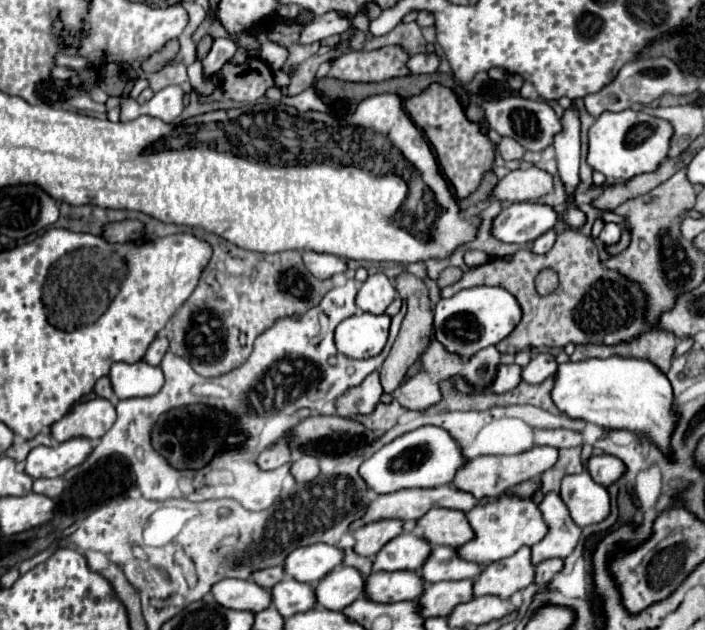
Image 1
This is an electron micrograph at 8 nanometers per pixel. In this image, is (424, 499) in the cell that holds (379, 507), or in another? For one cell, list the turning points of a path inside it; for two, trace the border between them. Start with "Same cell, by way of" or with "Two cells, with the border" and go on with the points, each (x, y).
Same cell, by way of (403, 500)

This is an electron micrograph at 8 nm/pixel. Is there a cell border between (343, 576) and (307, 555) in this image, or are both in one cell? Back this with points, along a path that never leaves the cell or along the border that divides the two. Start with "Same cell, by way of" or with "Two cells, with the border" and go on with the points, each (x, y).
Two cells, with the border (313, 585), (316, 585), (334, 568), (343, 565)

